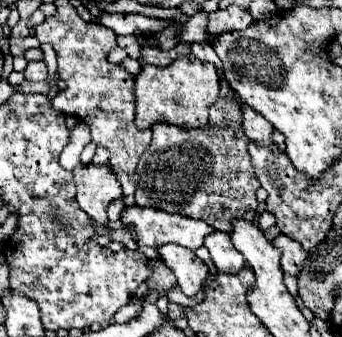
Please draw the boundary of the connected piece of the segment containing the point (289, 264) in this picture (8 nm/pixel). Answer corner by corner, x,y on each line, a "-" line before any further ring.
279,234
275,240
273,240
273,246
277,246
281,250
281,268
285,274
291,274
291,276
297,276
299,270
301,270
301,264
305,262
307,258
307,252
301,248
301,244
297,244
295,240
287,238
285,234

